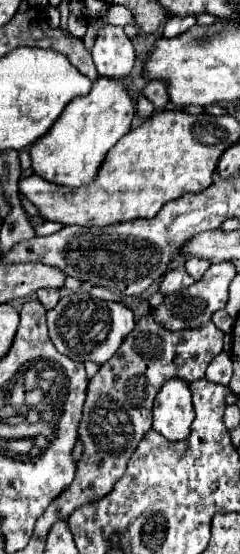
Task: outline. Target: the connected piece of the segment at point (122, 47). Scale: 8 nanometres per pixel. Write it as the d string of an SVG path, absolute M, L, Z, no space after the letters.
M104 26L94 44L94 64L100 76L124 78L134 66L136 54L120 26Z

